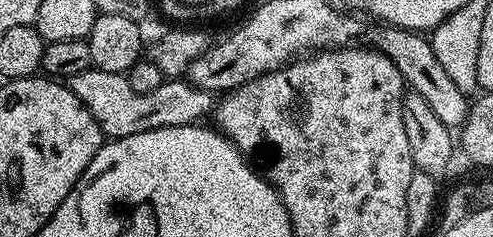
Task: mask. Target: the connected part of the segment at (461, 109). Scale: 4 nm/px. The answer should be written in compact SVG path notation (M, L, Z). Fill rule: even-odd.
M373 26L377 27L371 28L366 33L364 40L371 47L382 51L387 57L391 57L391 61L397 66L399 73L411 88L412 94L422 95L427 101L427 105L431 105L435 117L439 117L439 121L443 121L443 125L447 125L451 129L460 128L469 117L470 100L467 98L466 92L460 91L451 82L451 76L443 70L443 65L439 65L439 57L435 57L432 42L424 34L404 31L401 27Z

